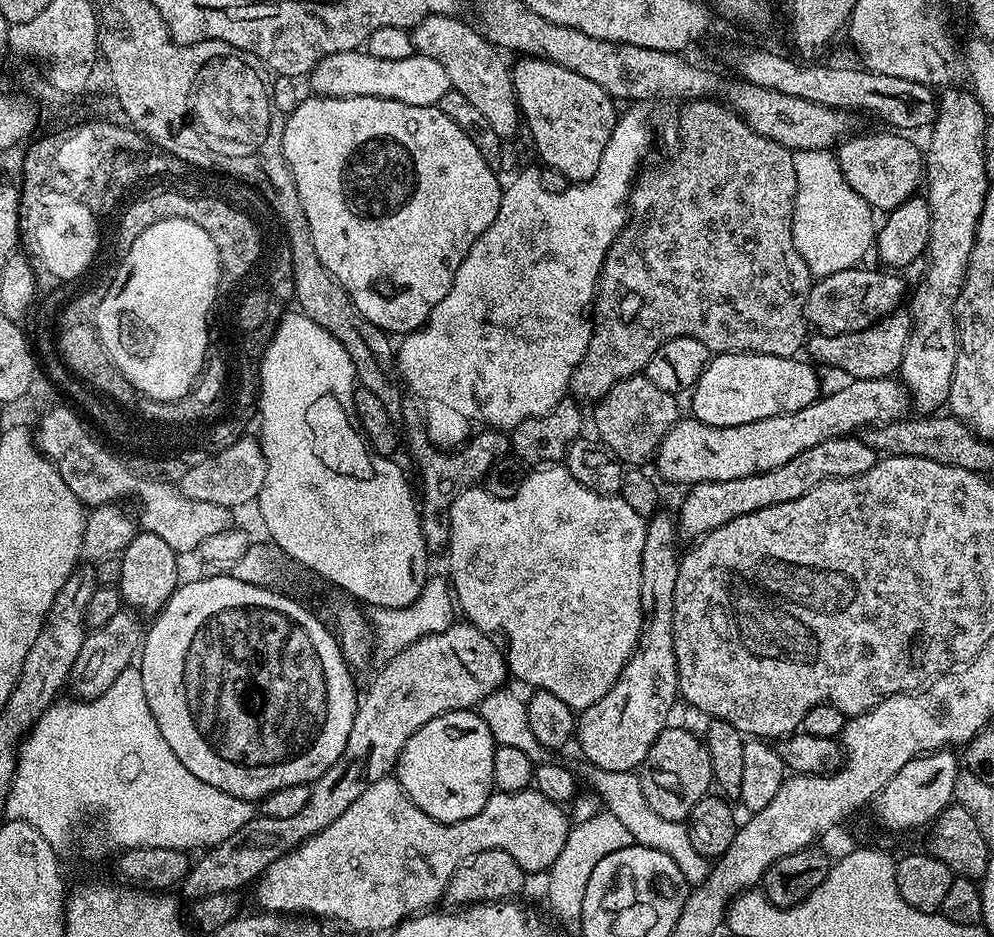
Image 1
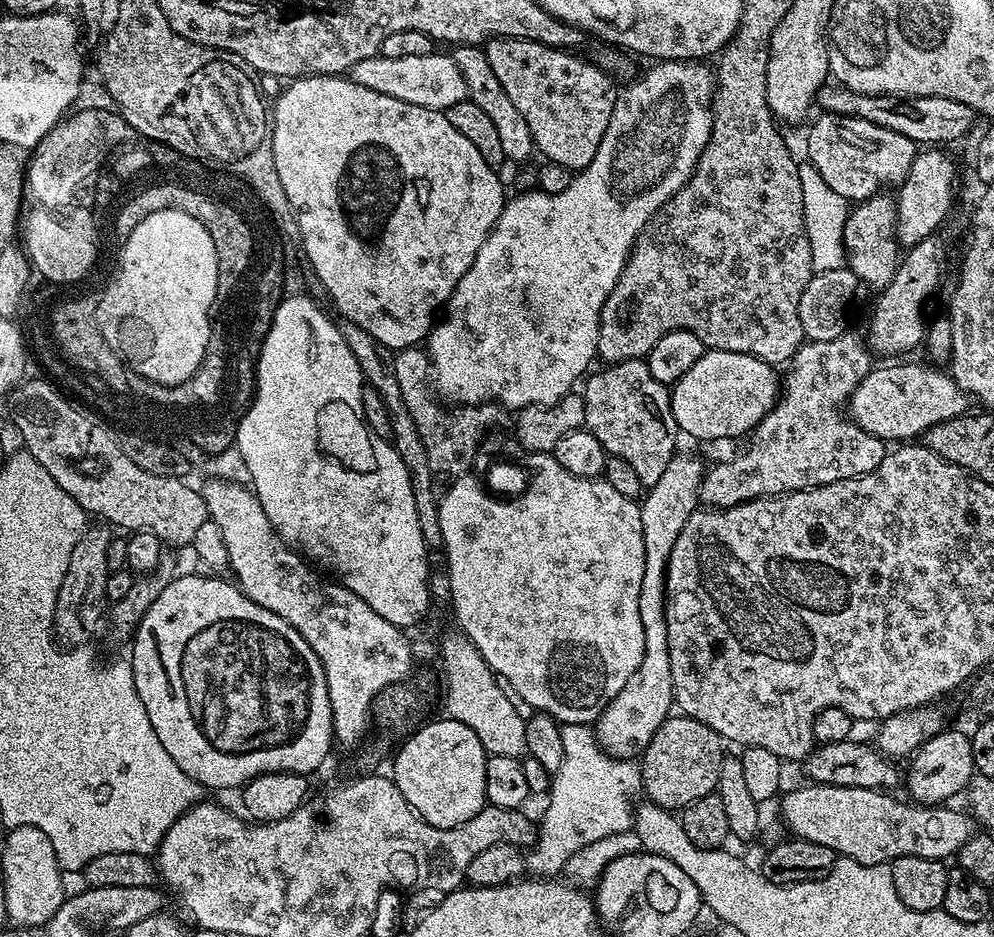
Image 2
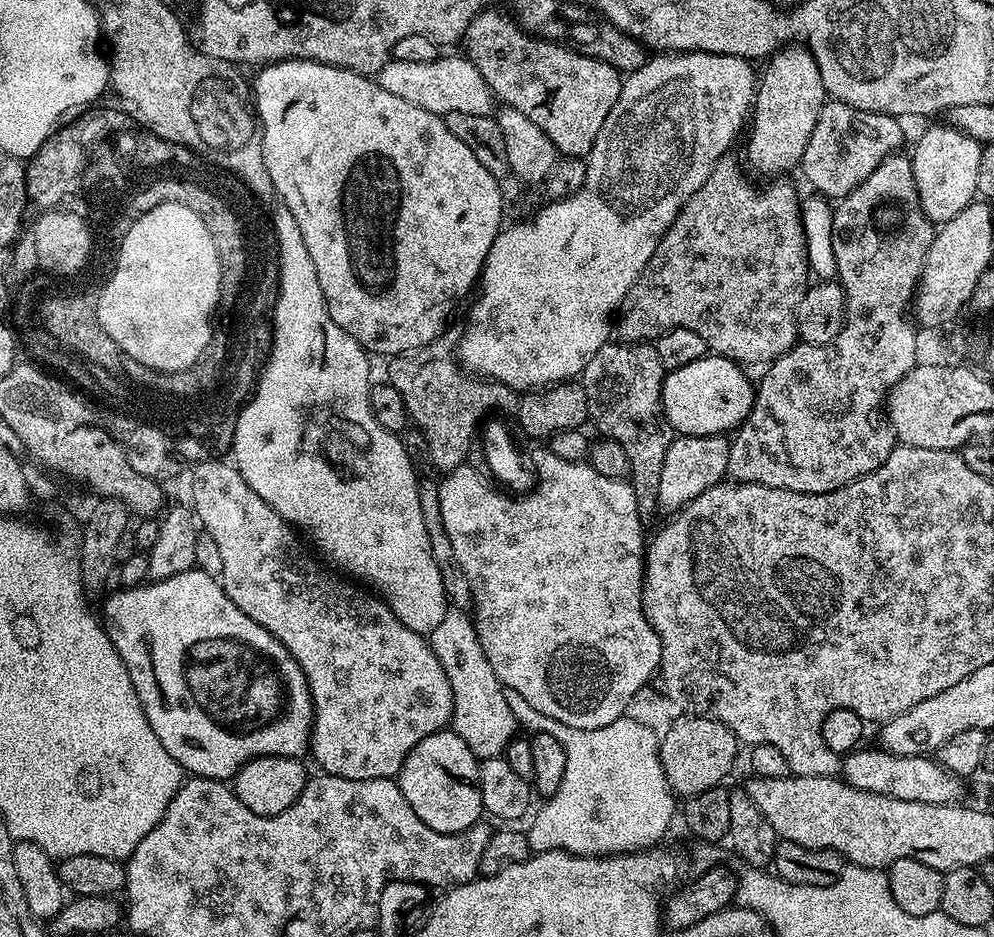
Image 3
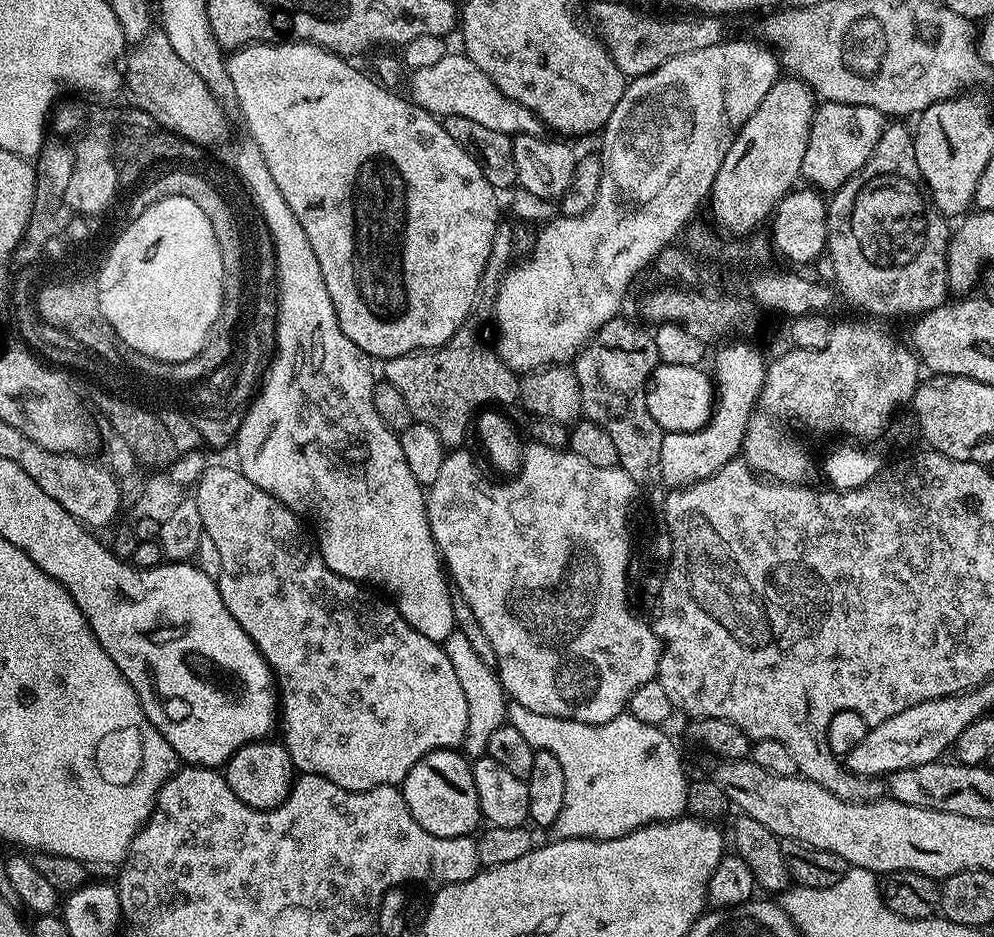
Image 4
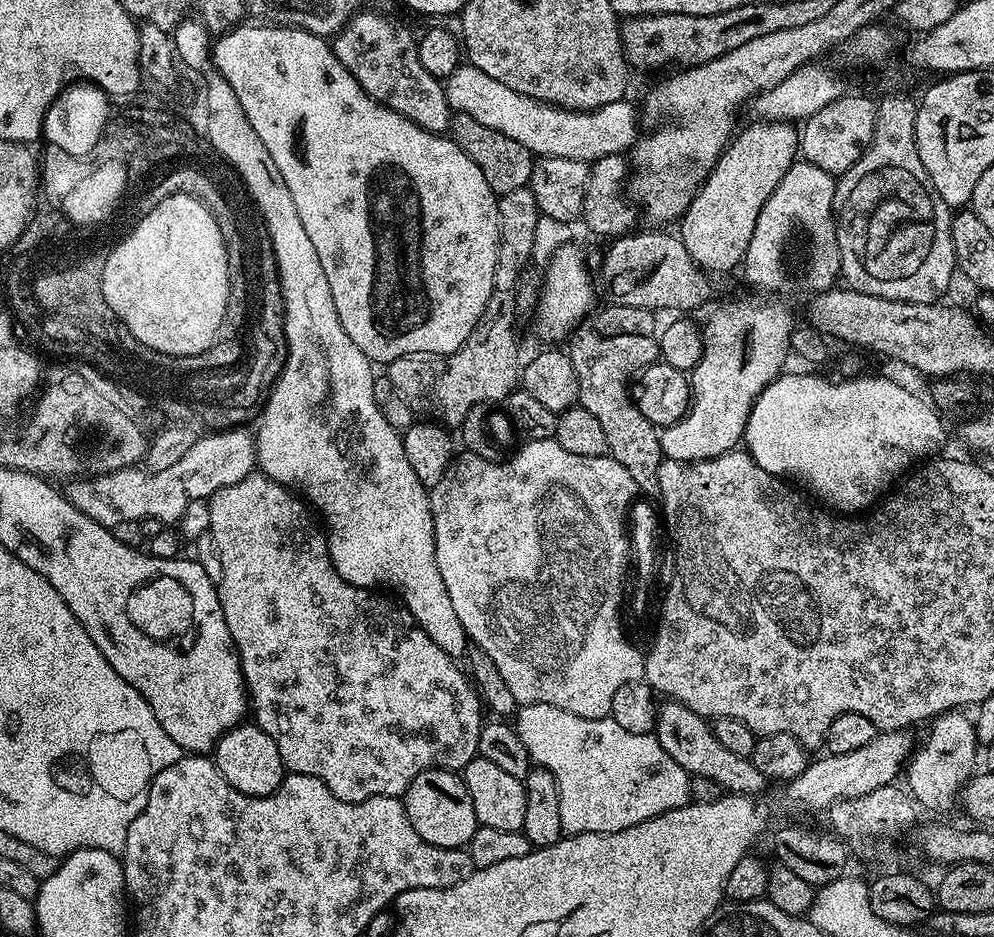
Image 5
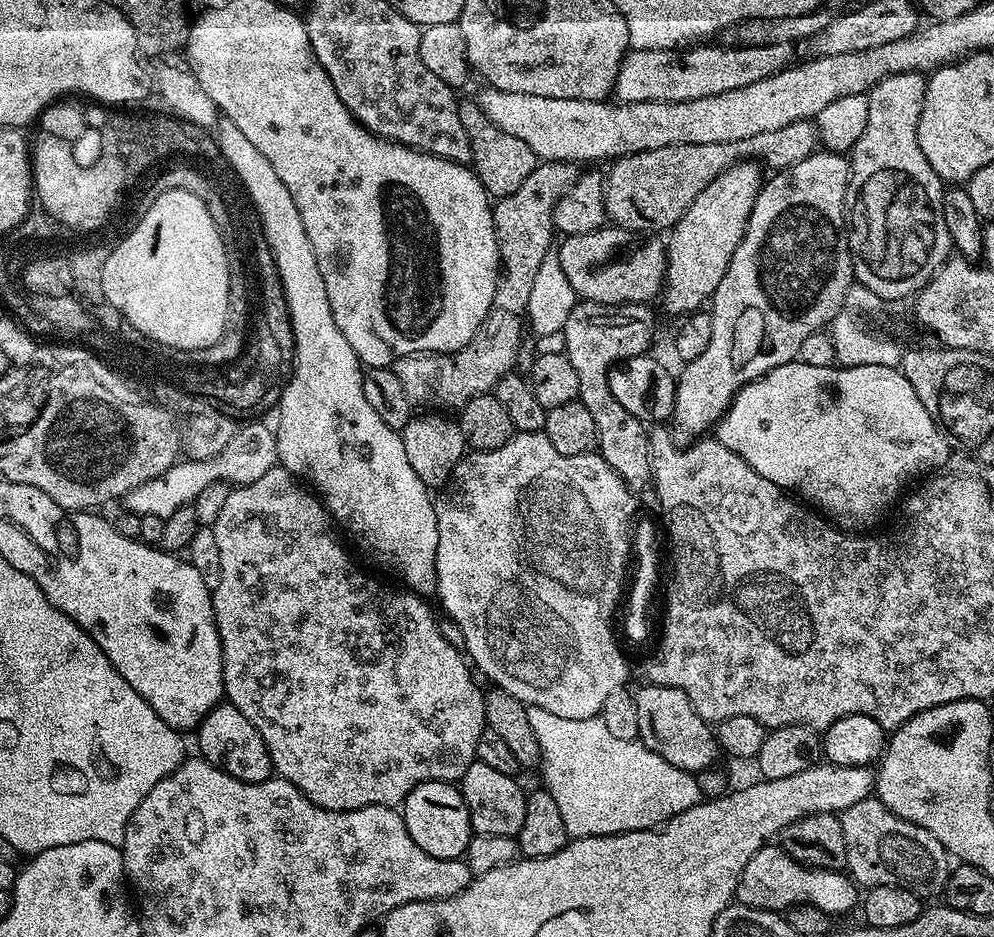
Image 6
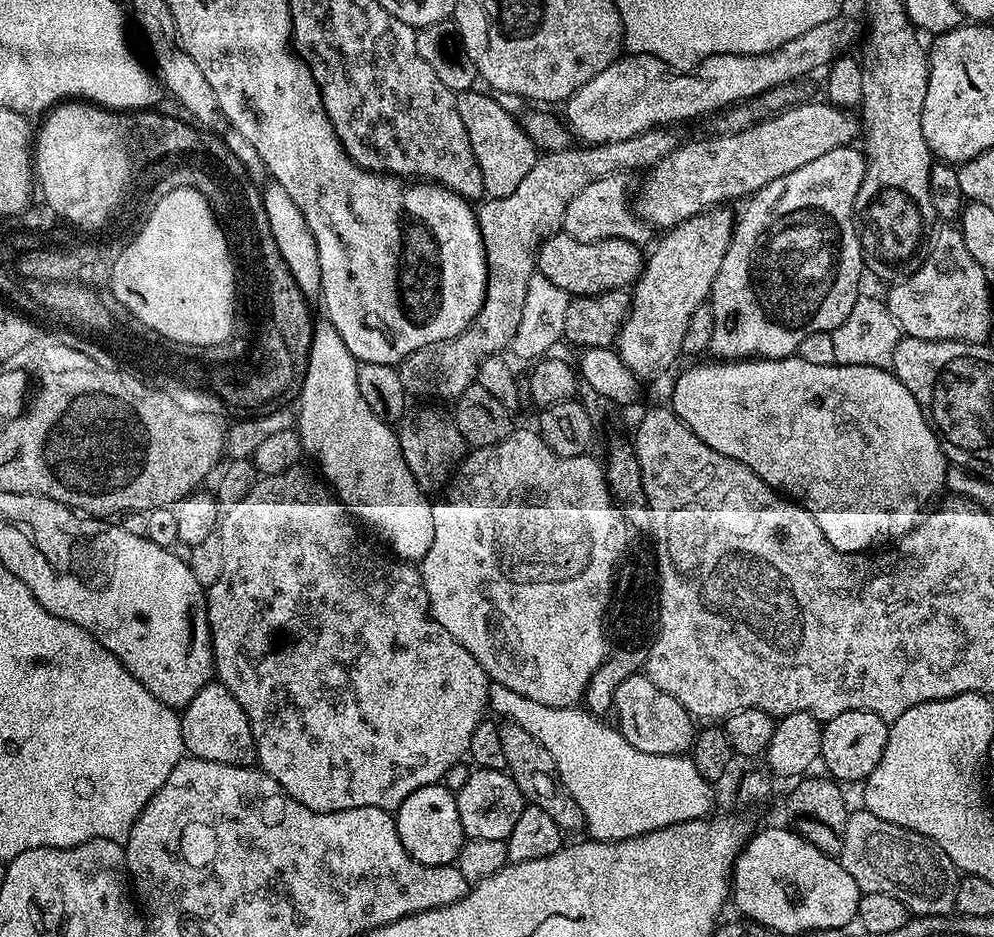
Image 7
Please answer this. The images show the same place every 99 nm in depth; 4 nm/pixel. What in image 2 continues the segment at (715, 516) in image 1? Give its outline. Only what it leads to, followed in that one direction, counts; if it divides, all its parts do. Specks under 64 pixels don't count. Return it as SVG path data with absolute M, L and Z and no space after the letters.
M845 334L834 338L830 342L805 342L801 344L790 361L788 373L782 376L782 391L780 399L776 401L775 407L770 410L770 414L766 414L766 418L758 427L752 429L750 433L750 441L752 445L745 450L741 456L736 456L733 460L724 460L721 464L716 464L707 469L704 482L700 487L700 498L705 505L715 506L717 508L733 508L735 504L745 504L751 500L761 500L763 496L783 496L786 492L806 492L818 486L826 486L830 482L838 482L839 480L849 480L855 476L865 476L870 474L870 470L874 470L881 464L886 455L885 441L879 440L874 434L870 434L866 430L862 430L855 422L850 419L845 412L849 398L854 394L854 390L866 378L866 374L871 372L874 367L873 353L870 351L867 343L863 339L860 340L853 334Z

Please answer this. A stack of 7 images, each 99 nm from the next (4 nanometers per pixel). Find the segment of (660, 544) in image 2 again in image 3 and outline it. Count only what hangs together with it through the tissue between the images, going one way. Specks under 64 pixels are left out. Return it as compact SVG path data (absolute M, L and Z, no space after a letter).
M727 435L681 436L673 439L670 450L666 450L666 462L662 462L662 478L658 482L658 505L668 514L685 508L691 500L698 498L707 488L715 488L728 473Z

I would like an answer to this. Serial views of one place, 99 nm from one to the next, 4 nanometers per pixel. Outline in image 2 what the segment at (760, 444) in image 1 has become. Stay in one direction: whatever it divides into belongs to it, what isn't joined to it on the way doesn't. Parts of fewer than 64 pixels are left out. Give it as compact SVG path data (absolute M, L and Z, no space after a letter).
M888 362L885 368L873 367L866 378L856 387L854 394L846 405L850 419L862 430L874 434L885 442L912 442L923 437L930 426L938 426L938 422L946 422L958 418L969 411L970 398L966 395L947 371L939 372L936 368L927 368L924 364L900 364L904 362Z

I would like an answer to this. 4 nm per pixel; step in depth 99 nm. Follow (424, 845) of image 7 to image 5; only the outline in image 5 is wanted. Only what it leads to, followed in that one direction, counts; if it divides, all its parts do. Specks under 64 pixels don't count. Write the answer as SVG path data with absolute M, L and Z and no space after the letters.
M428 768L410 782L402 797L404 809L418 834L426 842L443 848L464 848L477 830L474 806L463 779L446 768Z

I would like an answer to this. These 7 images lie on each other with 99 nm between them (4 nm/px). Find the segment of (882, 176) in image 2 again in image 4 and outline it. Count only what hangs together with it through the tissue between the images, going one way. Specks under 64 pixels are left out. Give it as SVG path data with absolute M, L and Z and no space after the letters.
M842 102L821 103L812 116L806 155L802 158L801 177L813 189L823 190L828 194L835 192L850 177L860 175L862 166L866 166L868 159L876 153L878 138L882 138L885 127L884 113L870 106Z

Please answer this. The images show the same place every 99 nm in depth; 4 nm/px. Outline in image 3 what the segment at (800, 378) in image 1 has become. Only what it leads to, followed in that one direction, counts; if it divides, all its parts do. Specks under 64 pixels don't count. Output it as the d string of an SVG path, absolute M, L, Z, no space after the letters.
M715 354L704 356L698 362L690 362L690 366L671 369L665 375L662 386L662 406L673 433L681 436L718 436L735 433L756 405L753 381L748 381L748 376L744 372L747 371L735 360L728 360Z

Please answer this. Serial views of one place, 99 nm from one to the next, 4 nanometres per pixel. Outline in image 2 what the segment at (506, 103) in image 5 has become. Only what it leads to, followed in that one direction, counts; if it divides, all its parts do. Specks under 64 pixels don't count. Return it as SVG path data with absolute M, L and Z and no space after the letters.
M440 50L422 54L422 58L386 58L379 54L370 58L362 58L362 62L358 62L350 69L350 78L358 86L366 86L366 90L378 90L378 94L390 94L390 98L398 98L414 106L426 106L435 112L443 112L444 109L454 106L454 102L468 99L468 87L462 78L462 70L458 70L451 55L443 56Z

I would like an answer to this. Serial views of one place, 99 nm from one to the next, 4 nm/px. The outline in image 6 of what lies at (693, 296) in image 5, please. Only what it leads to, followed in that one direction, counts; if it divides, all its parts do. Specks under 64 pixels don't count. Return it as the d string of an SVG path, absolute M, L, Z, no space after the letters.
M605 226L590 234L564 236L558 251L563 273L577 297L595 304L648 304L661 295L668 271L668 249L656 234Z

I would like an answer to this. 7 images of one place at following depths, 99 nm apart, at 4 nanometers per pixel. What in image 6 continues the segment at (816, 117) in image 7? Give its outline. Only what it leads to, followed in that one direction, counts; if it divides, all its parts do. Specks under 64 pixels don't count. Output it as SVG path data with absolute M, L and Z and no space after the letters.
M813 121L790 122L790 126L782 126L782 130L774 130L770 134L754 134L754 138L746 138L733 144L706 142L705 144L675 144L662 146L658 150L632 152L629 156L621 156L611 161L612 169L604 176L604 211L607 219L617 228L629 228L631 232L645 234L664 234L672 229L686 214L690 202L714 182L720 174L737 162L756 161L768 170L783 170L802 162L818 148L818 133Z

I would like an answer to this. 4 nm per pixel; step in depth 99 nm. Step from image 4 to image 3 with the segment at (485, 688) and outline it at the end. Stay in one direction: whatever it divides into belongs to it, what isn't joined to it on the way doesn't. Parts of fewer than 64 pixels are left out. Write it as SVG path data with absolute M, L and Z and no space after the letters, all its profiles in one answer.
M450 606L443 615L442 621L438 622L438 626L428 634L428 641L435 656L442 663L443 670L446 671L446 678L449 679L451 692L454 694L451 729L466 742L477 759L503 755L505 747L515 739L520 727L514 718L513 710L507 705L505 688L494 674L494 668L486 658L485 651L482 650L475 621L465 609Z

